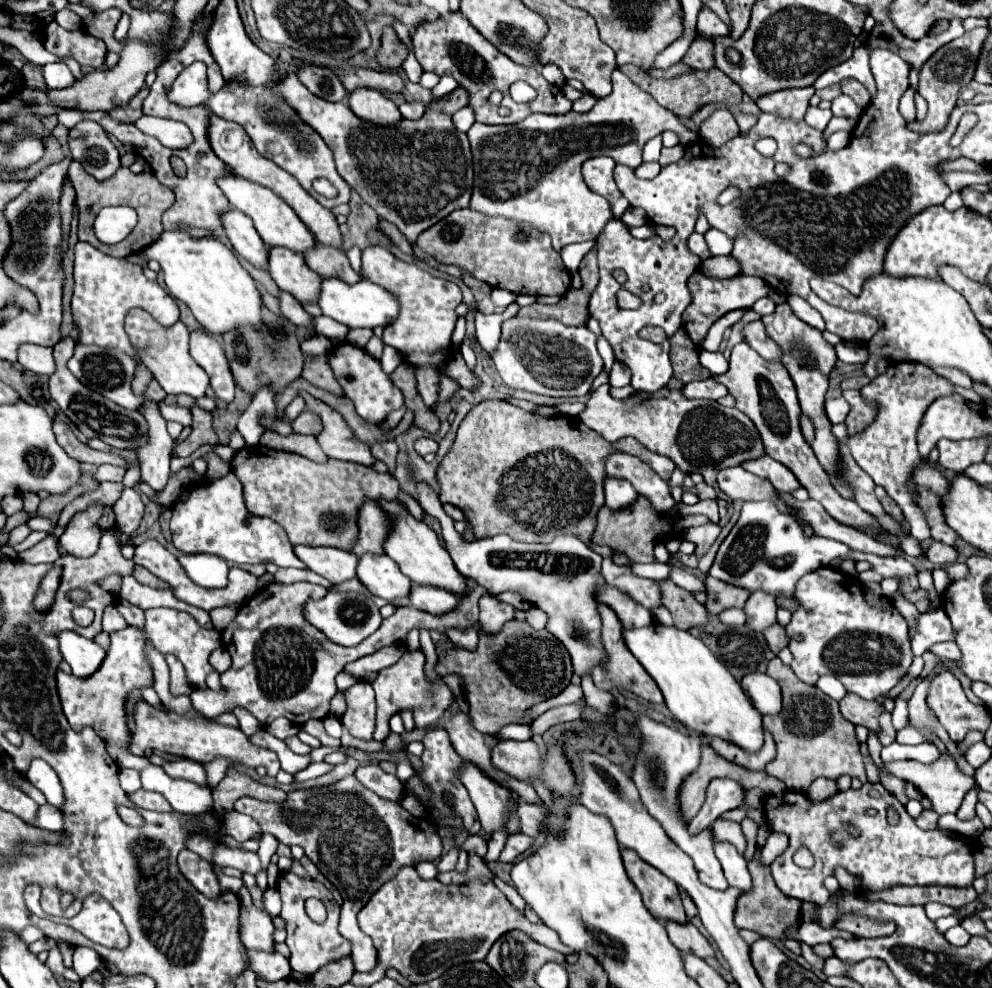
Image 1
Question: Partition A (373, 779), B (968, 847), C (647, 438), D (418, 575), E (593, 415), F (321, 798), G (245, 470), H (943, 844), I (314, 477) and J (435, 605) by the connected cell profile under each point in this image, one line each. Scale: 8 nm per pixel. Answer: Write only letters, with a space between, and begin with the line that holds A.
A
B H
C E
D
F
G I
J

